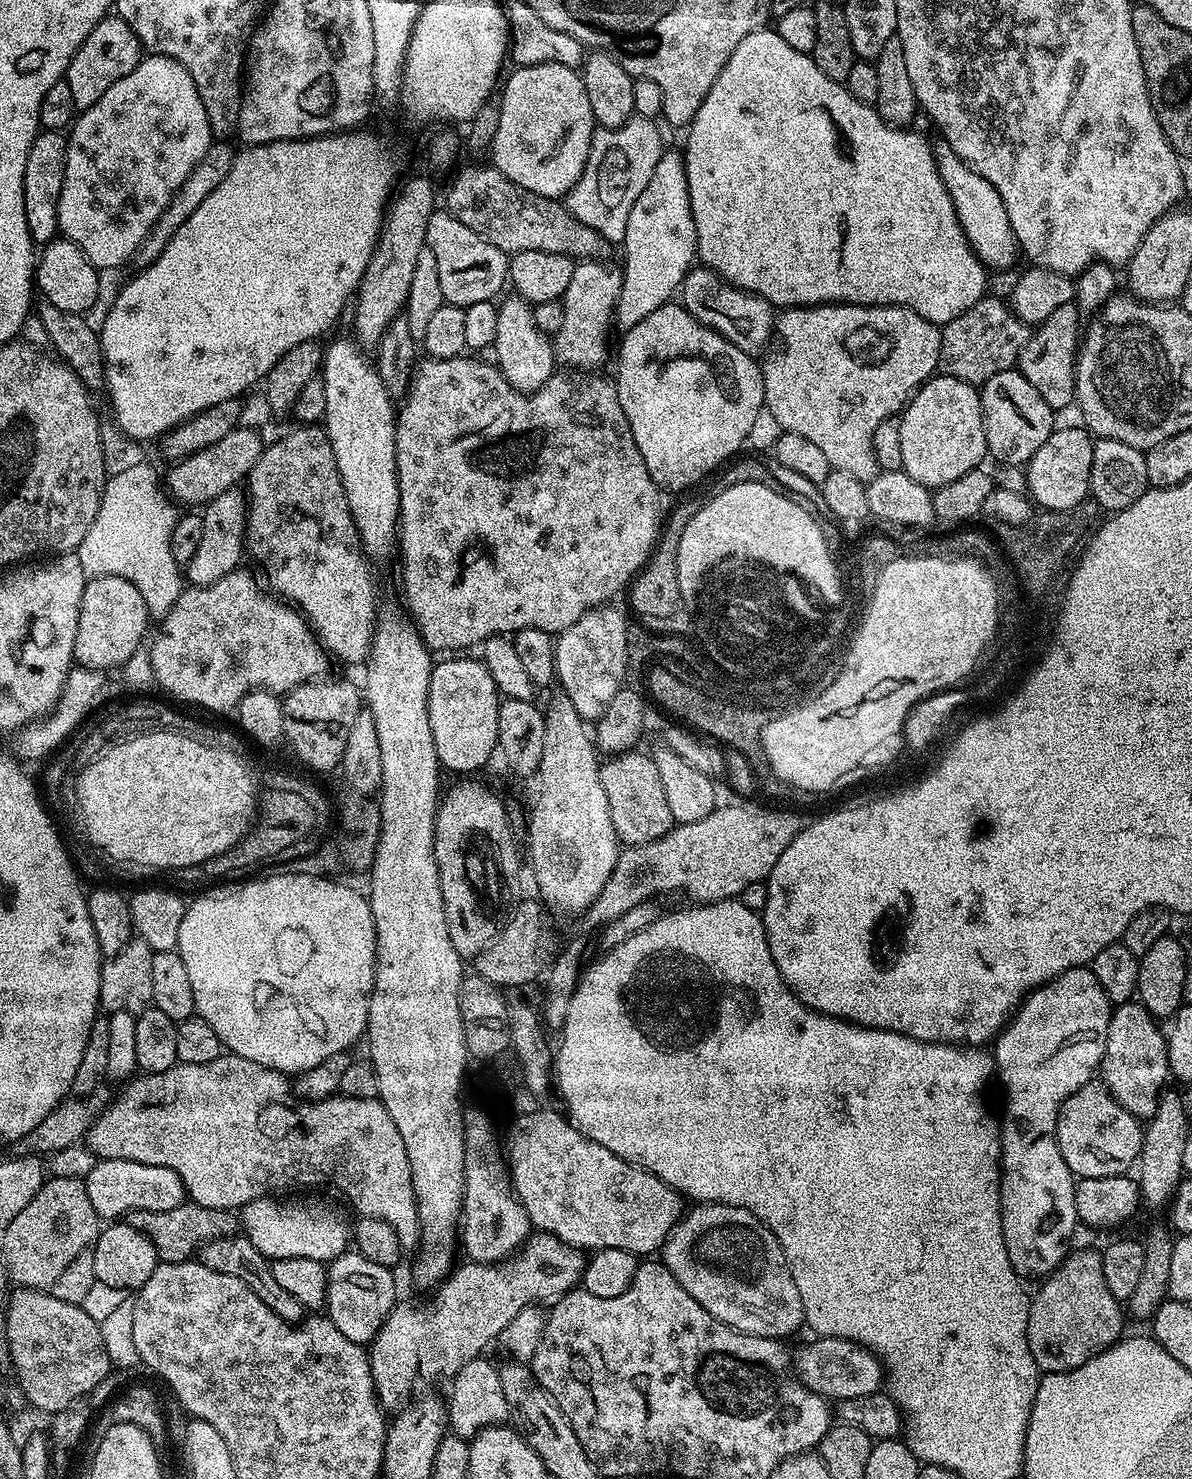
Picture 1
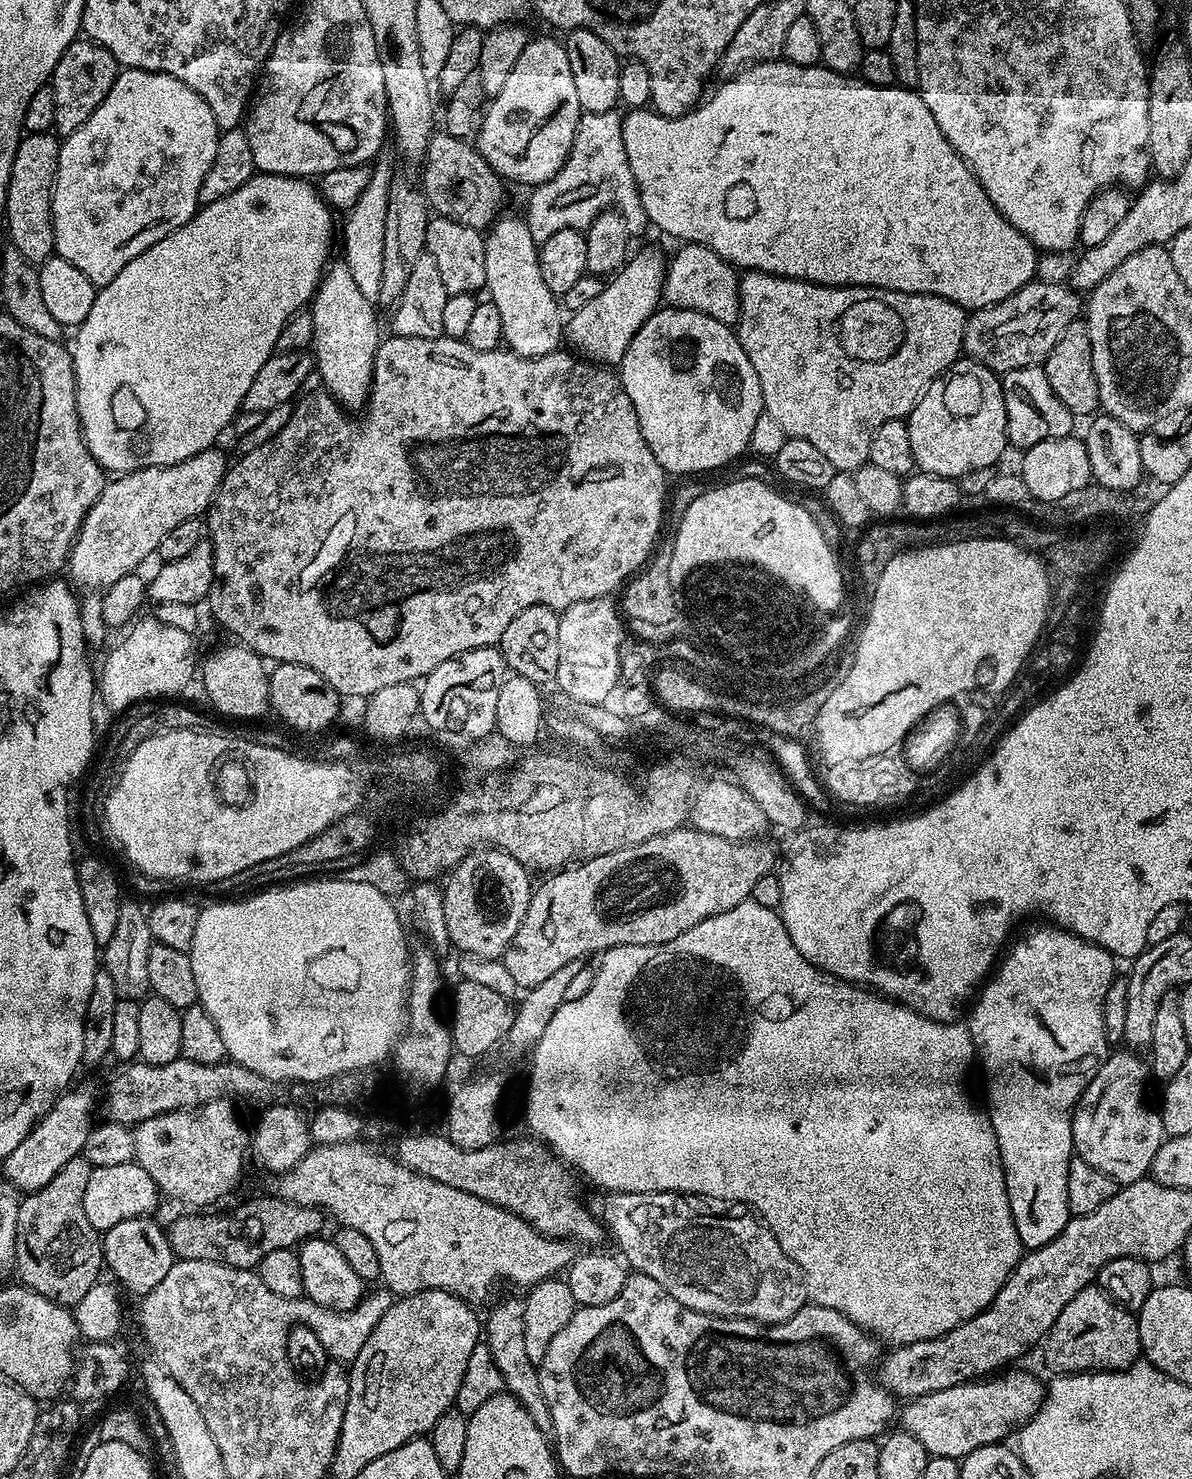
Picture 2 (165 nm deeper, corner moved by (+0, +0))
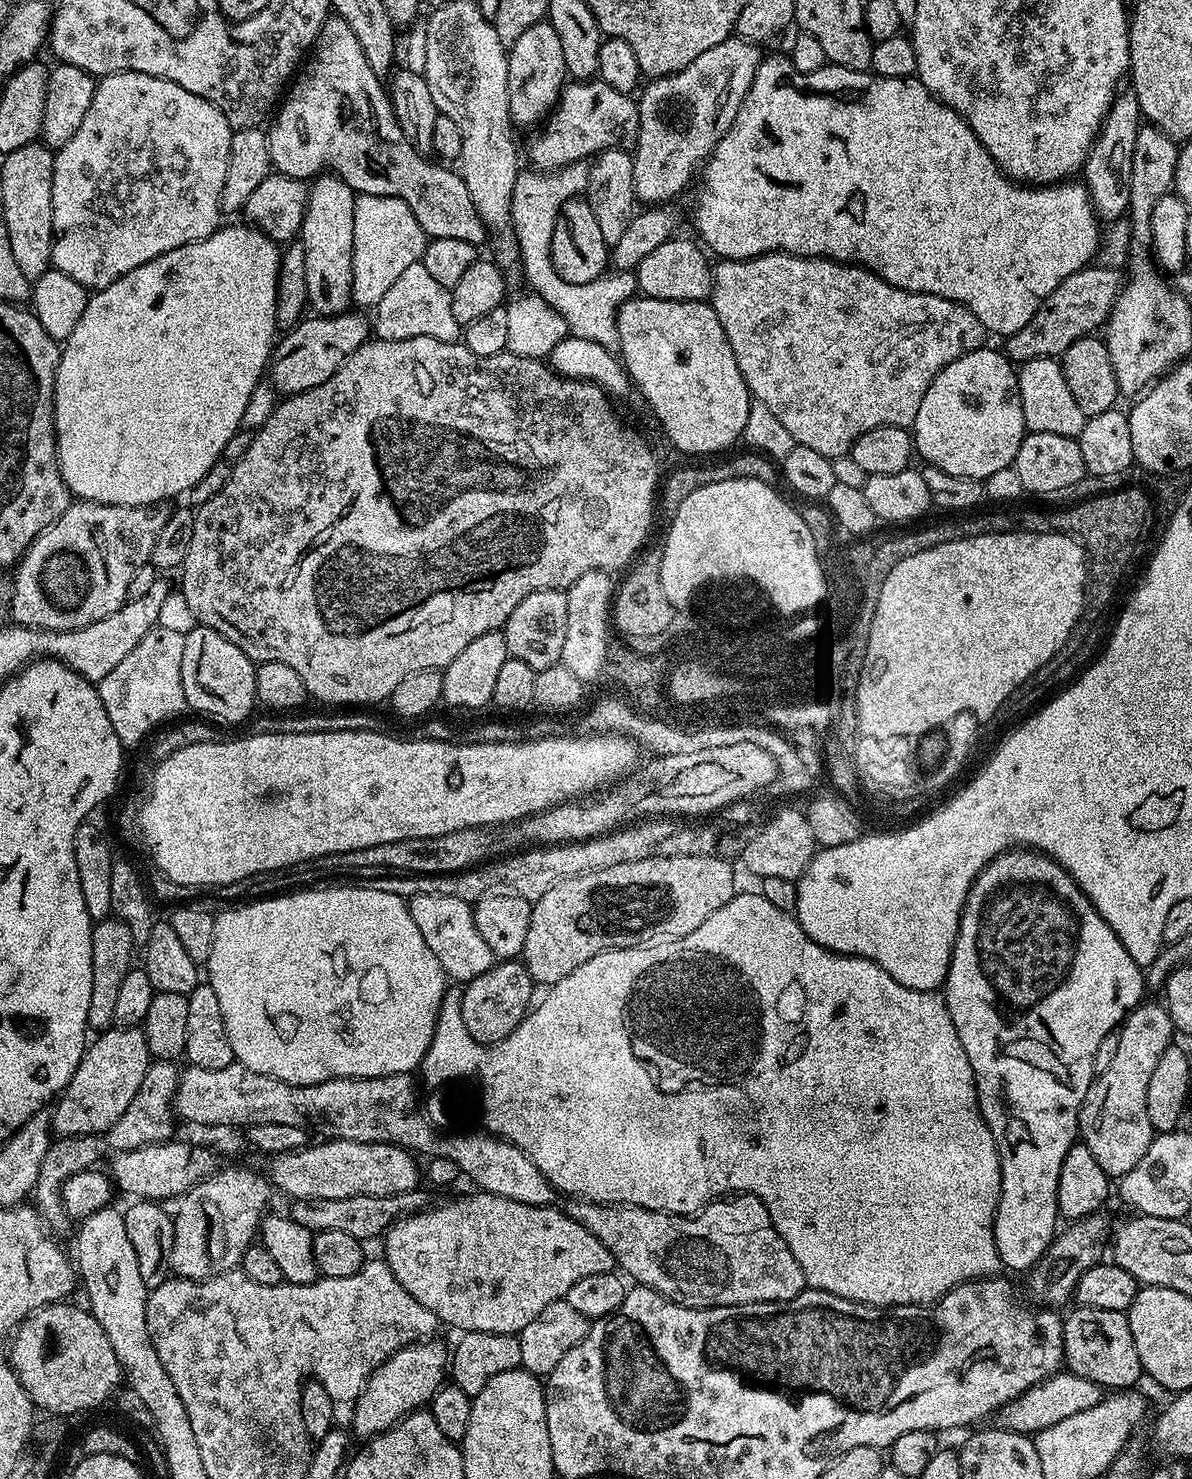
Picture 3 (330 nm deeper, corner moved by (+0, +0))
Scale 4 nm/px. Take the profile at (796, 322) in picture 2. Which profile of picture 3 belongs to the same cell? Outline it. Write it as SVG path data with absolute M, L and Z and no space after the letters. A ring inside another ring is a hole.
M768 252L764 256L755 256L749 260L726 260L721 259L712 270L712 294L710 303L712 309L718 314L718 322L722 323L722 330L726 330L726 338L730 342L730 350L734 350L734 358L738 358L738 370L742 370L742 378L746 378L746 386L748 391L752 393L753 401L762 402L779 419L786 429L790 430L796 444L802 446L810 446L810 450L818 450L818 454L827 456L829 460L834 461L840 456L847 456L851 453L854 442L862 434L866 434L866 430L874 430L878 426L898 426L899 428L911 429L914 418L918 414L918 406L922 406L922 398L926 398L926 390L930 386L930 382L934 382L934 378L946 366L950 366L950 362L954 362L958 358L962 358L966 354L970 354L974 350L985 347L986 333L982 322L978 318L974 318L974 314L970 314L970 310L966 310L966 306L962 306L953 300L946 298L938 298L934 294L922 294L921 292L907 292L901 288L896 288L888 283L881 276L876 276L868 268L862 268L859 264L841 264L838 260L821 260L819 256L791 256L789 252Z

